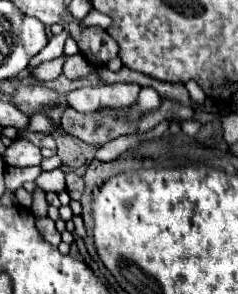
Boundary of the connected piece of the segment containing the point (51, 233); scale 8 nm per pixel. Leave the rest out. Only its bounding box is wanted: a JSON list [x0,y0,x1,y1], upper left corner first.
[36,218,60,246]

